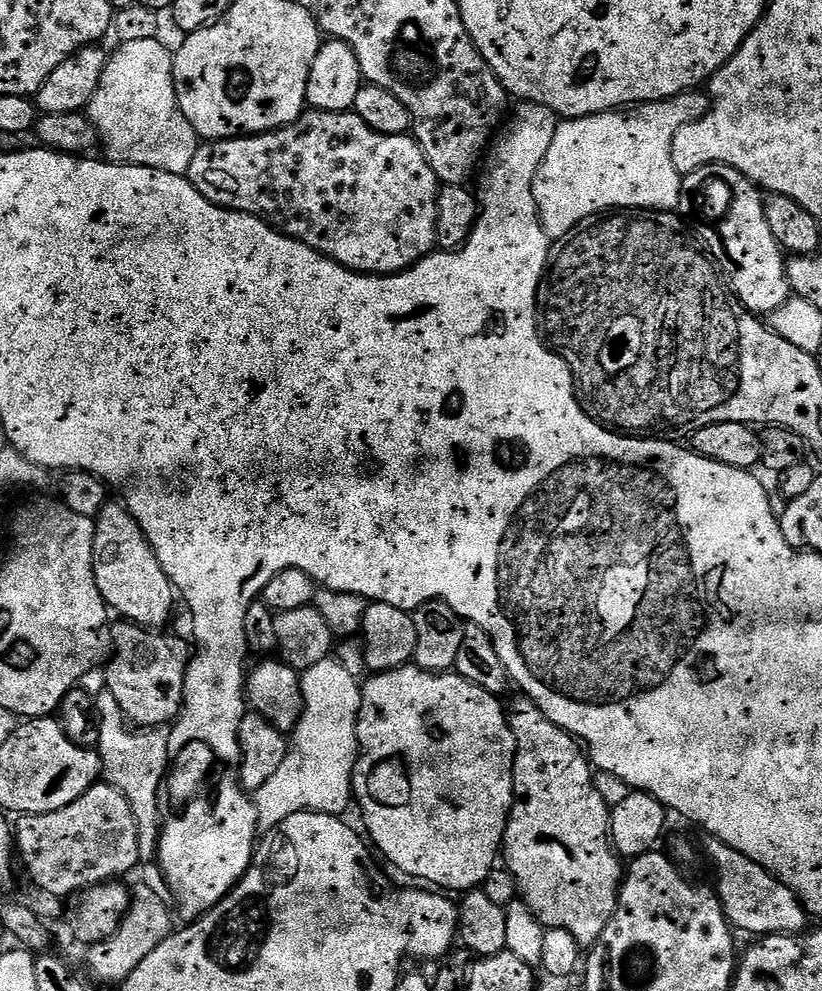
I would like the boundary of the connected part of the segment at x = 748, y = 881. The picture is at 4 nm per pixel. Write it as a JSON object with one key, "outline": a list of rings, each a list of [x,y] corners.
{"outline":[[[715,838],[705,839],[704,848],[716,867],[715,891],[724,906],[724,915],[737,929],[753,932],[756,938],[775,936],[777,934],[800,934],[805,931],[804,916],[806,909],[786,885],[772,876],[762,866],[758,866],[746,854],[738,854]]]}

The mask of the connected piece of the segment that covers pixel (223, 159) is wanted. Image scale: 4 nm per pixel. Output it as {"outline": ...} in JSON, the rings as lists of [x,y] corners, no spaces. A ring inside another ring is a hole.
{"outline":[[[305,111],[293,124],[284,128],[273,128],[271,132],[262,132],[254,136],[236,136],[233,140],[213,140],[201,143],[194,154],[194,162],[190,162],[186,178],[212,204],[219,208],[228,208],[231,212],[245,212],[247,216],[257,216],[268,225],[269,229],[283,232],[293,240],[301,240],[316,252],[322,253],[329,260],[349,268],[352,272],[371,274],[373,276],[391,276],[411,268],[419,260],[424,259],[437,247],[436,216],[438,181],[430,162],[411,135],[391,136],[376,132],[355,111],[318,112]]]}

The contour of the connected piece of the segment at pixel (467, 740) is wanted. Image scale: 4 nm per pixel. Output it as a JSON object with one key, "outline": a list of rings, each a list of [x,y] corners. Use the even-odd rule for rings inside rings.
{"outline":[[[376,601],[369,603],[360,638],[365,667],[384,672],[373,680],[363,681],[360,716],[356,719],[358,755],[352,790],[368,827],[367,839],[374,848],[376,843],[375,851],[380,851],[398,871],[413,876],[416,879],[413,881],[449,893],[467,894],[479,889],[488,871],[498,864],[508,816],[516,798],[512,777],[516,739],[508,725],[509,713],[505,705],[504,708],[500,705],[501,697],[482,690],[482,686],[474,686],[474,682],[457,676],[455,671],[425,672],[415,666],[398,668],[413,659],[417,646],[412,617],[401,608]]]}

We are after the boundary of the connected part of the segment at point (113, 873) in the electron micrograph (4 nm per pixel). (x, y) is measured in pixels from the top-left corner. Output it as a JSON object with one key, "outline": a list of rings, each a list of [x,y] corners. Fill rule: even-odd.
{"outline":[[[97,782],[92,785],[82,798],[70,802],[70,806],[62,806],[62,810],[54,810],[46,814],[27,814],[19,817],[14,824],[14,848],[24,859],[28,867],[28,876],[44,892],[52,896],[68,896],[80,892],[84,888],[92,888],[95,884],[107,884],[119,881],[135,864],[141,863],[138,850],[138,826],[134,818],[134,810],[130,802],[114,786]]]}

